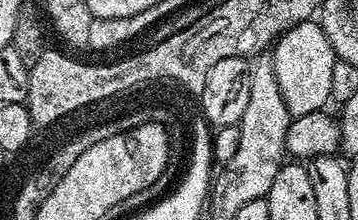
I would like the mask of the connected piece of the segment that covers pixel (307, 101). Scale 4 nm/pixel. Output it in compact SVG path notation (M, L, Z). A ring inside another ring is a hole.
M310 18L291 26L277 37L272 52L275 82L279 82L279 94L283 94L283 102L290 117L322 111L330 103L331 70L338 59L331 42L327 42L327 34L323 34L320 23Z

